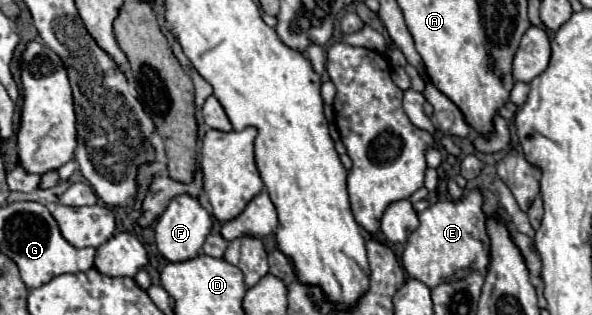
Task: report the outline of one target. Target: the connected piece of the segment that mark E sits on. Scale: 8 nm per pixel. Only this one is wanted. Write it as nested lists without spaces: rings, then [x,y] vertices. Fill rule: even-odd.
[[[469,191],[463,199],[459,201],[437,201],[435,205],[427,207],[425,211],[419,213],[419,229],[415,229],[405,245],[403,251],[403,267],[409,273],[409,277],[423,281],[425,285],[429,285],[431,289],[437,287],[443,281],[451,281],[455,279],[455,275],[459,275],[461,271],[468,269],[469,271],[485,272],[490,262],[489,253],[489,237],[486,232],[487,216],[483,209],[483,197],[479,191]]]

